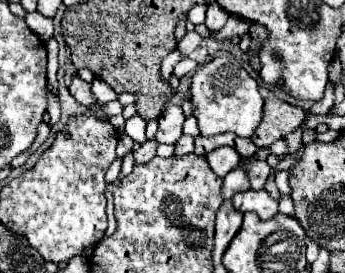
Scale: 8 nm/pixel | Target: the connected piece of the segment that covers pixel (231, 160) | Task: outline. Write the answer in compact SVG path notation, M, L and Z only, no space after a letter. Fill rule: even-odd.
M222 146L222 148L216 148L210 154L206 154L206 160L208 160L210 168L214 170L214 174L224 178L228 172L232 172L232 168L236 168L240 164L242 158L234 148Z

